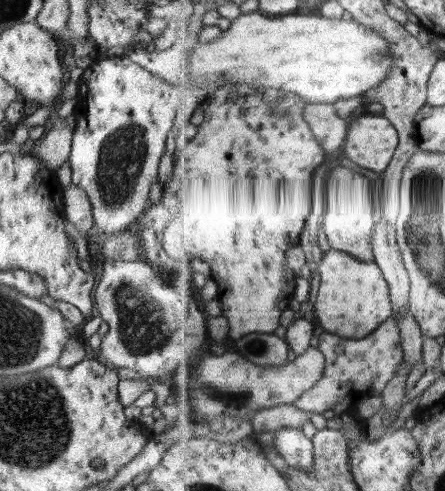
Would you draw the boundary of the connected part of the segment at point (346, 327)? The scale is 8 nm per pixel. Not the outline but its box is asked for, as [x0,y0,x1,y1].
[316,250,396,339]

